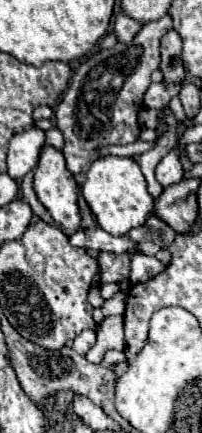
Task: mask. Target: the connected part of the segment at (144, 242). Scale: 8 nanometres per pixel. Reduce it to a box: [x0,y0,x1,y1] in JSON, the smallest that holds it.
[130,214,176,256]

